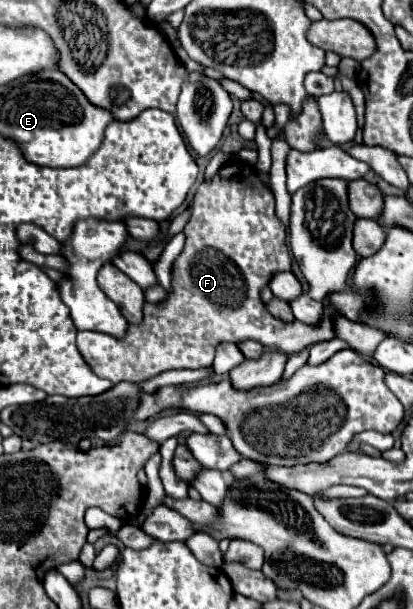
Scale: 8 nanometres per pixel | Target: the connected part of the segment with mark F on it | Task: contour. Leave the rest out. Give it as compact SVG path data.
M244 161L228 163L210 181L204 181L198 187L192 203L194 203L192 217L184 227L186 245L172 267L172 295L168 295L168 299L162 305L146 303L144 325L128 327L128 335L124 341L116 341L114 337L108 337L104 333L78 331L76 347L98 377L108 379L112 383L146 381L168 369L210 367L210 363L214 361L216 347L224 341L242 343L254 339L264 347L292 355L308 345L336 337L332 325L333 312L324 302L322 321L312 327L298 321L284 323L274 319L260 299L260 289L270 285L272 275L291 270L292 255L290 249L286 247L288 245L286 229L284 225L280 225L280 221L276 221L274 215L274 195L268 193L264 185L260 185L256 169L252 165L248 163L244 165Z

